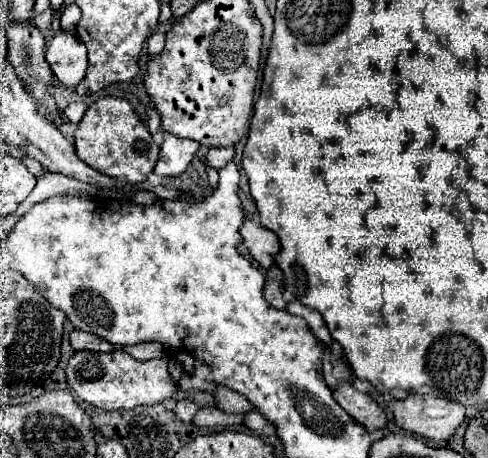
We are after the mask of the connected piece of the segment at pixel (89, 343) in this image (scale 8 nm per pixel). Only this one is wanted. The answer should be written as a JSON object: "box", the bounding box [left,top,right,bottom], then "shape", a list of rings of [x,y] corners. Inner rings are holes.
{"box":[70,330,114,352],"shape":[[[82,330],[70,332],[70,344],[74,350],[90,350],[90,352],[112,352],[114,350],[114,346],[108,344],[106,340],[100,340],[98,336],[92,336]]]}

